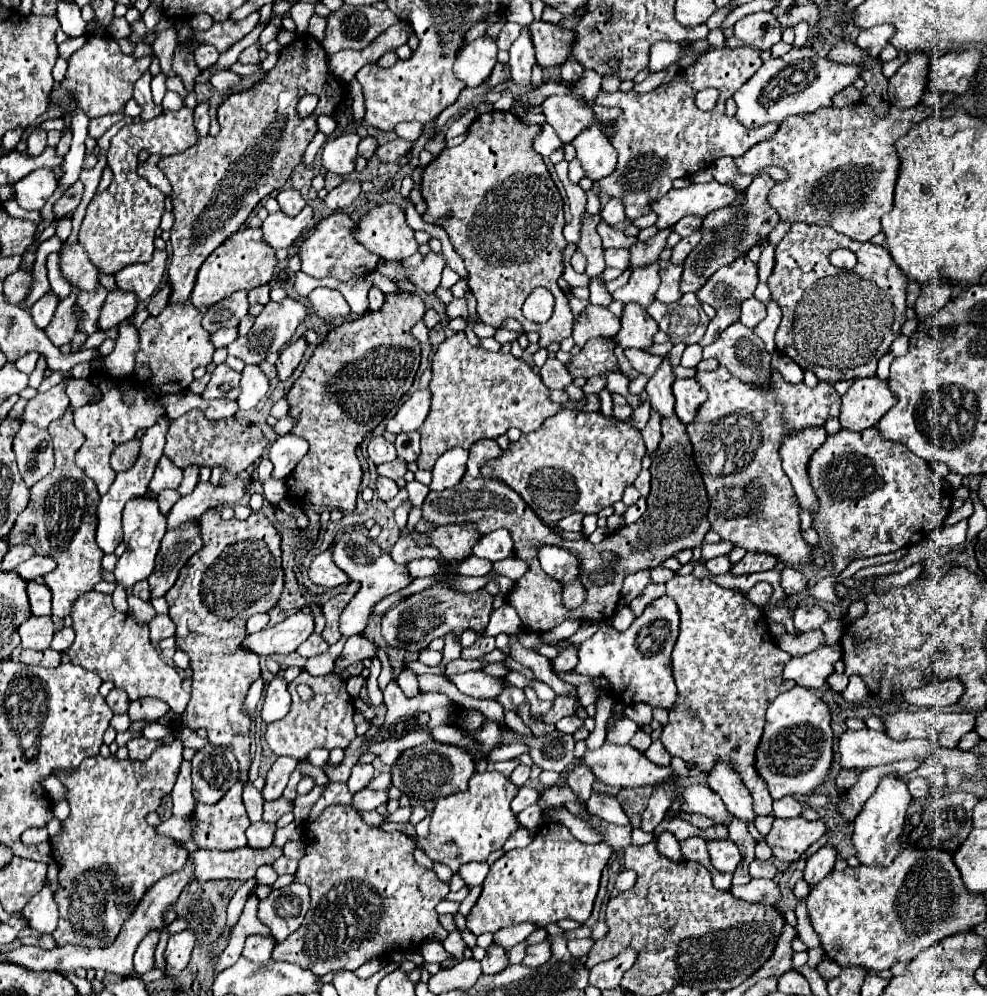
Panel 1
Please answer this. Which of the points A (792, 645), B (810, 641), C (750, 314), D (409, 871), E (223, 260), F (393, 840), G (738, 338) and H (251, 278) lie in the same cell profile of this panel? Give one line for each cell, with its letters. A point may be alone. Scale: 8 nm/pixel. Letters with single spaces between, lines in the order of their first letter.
A B
C
D F
E H
G

